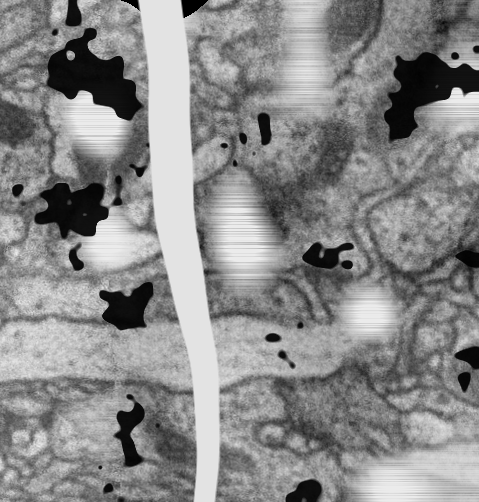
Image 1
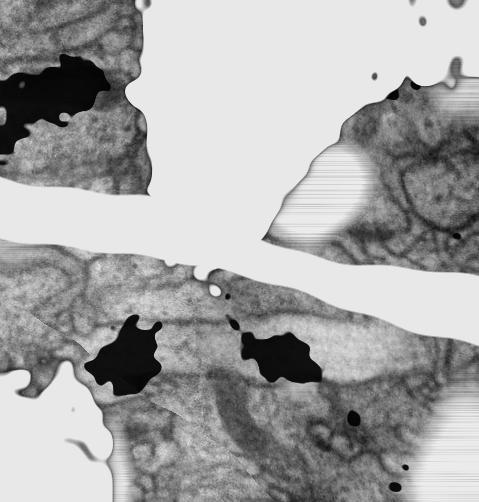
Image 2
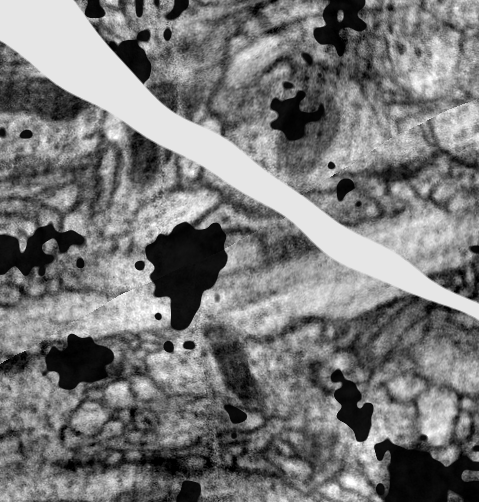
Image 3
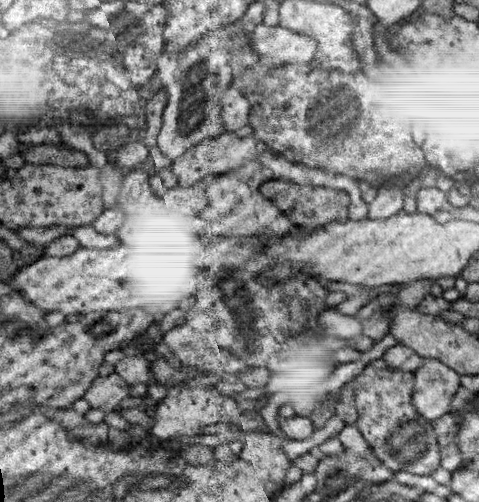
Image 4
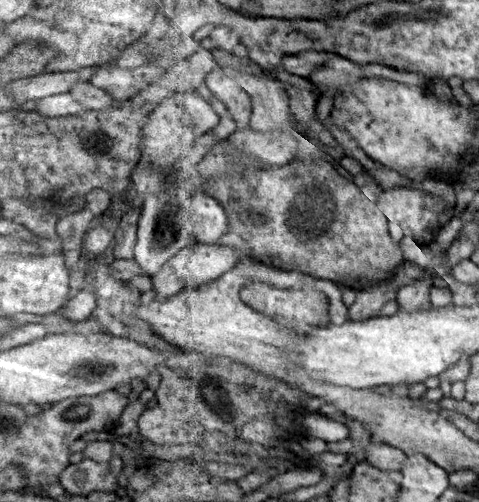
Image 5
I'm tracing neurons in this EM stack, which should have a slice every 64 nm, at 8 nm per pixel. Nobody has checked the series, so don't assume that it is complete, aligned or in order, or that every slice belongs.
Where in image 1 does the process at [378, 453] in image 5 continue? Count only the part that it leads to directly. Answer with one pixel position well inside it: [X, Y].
[355, 461]

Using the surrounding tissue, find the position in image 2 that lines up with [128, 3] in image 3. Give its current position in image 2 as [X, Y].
[137, 38]

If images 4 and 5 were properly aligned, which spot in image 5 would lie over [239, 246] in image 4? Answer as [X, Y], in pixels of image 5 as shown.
[222, 354]

